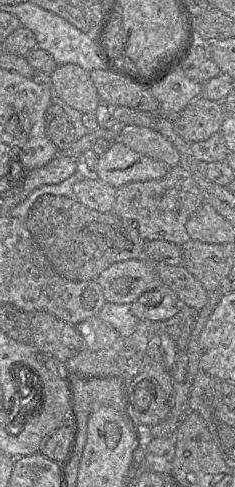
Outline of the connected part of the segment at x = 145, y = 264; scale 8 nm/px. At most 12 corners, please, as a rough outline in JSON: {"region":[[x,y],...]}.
{"region":[[143,257],[112,264],[99,274],[106,302],[132,304],[163,285]]}

